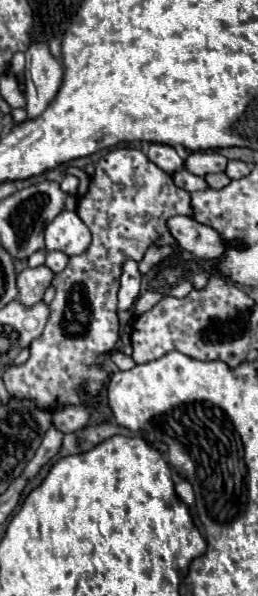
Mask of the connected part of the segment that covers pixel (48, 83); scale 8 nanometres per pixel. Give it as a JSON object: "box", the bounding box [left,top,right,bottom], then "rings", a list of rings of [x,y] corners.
{"box":[25,41,63,119],"rings":[[[35,41],[27,51],[27,65],[25,65],[25,99],[27,99],[27,115],[29,119],[39,117],[51,99],[55,97],[61,79],[63,67],[51,55],[49,45],[45,41]]]}

